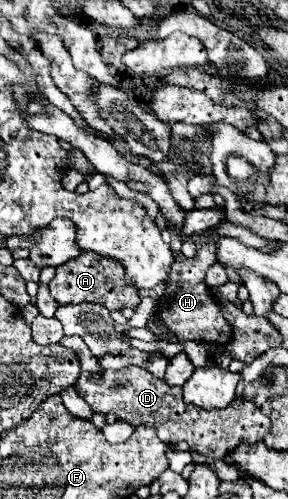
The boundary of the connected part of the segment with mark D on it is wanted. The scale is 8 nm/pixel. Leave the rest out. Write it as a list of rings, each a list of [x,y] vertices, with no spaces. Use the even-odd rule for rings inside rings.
[[[127,366],[121,370],[105,370],[101,378],[81,372],[77,384],[81,398],[99,414],[115,414],[117,420],[131,426],[155,426],[157,436],[165,444],[187,442],[193,450],[217,460],[225,458],[239,444],[257,444],[271,428],[271,420],[249,400],[235,398],[227,408],[201,410],[195,404],[185,404],[183,390],[169,386],[165,380],[155,378],[151,372],[139,366]],[[119,384],[115,390],[113,386]]]

